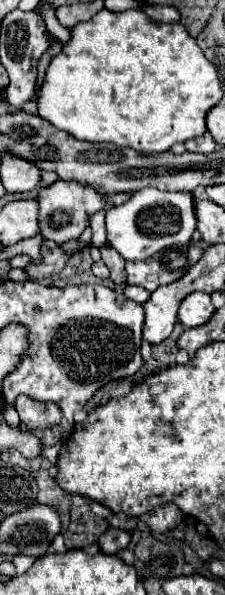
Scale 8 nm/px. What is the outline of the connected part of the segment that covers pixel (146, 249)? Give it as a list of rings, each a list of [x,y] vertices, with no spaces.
[[[156,188],[138,190],[132,198],[120,206],[106,210],[106,242],[126,262],[138,262],[154,256],[162,248],[188,244],[194,230],[194,206],[192,194],[186,192],[162,192]]]

